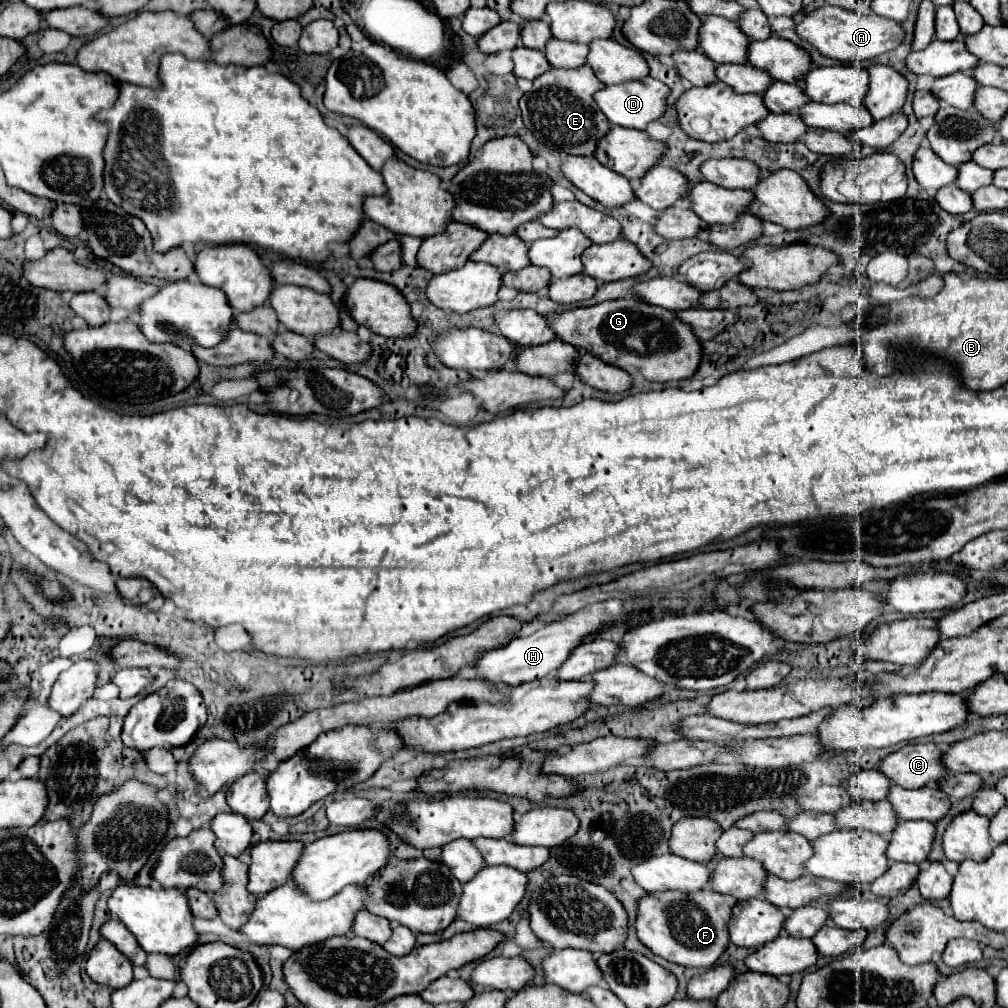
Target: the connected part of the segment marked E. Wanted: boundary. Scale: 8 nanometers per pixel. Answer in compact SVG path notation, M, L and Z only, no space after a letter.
M584 64L580 68L574 68L574 70L552 68L550 72L546 72L540 78L534 80L534 90L530 94L524 94L520 98L524 124L536 136L536 140L544 146L550 146L554 150L562 150L562 152L572 154L572 156L594 156L600 138L604 138L610 130L608 118L604 116L604 112L598 108L598 104L594 100L594 92L598 92L602 88L604 88L604 82L600 82L596 78L594 70L588 64Z

